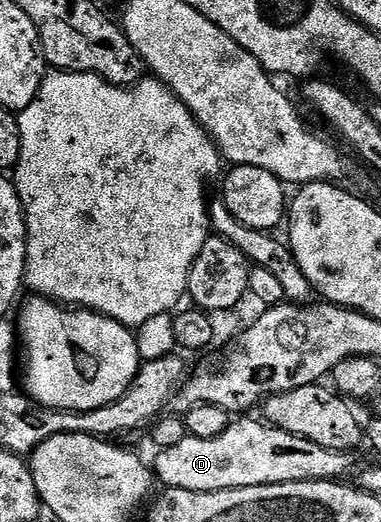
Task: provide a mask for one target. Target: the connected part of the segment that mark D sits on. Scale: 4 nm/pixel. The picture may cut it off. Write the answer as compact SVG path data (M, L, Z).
M251 416L244 422L232 421L227 431L216 438L193 438L186 436L179 444L167 449L160 449L153 462L153 474L164 482L164 487L185 492L221 492L233 488L249 488L250 486L268 486L269 484L285 484L286 482L309 482L312 480L331 480L343 470L344 455L323 449L301 436L281 430L278 426L254 422Z

